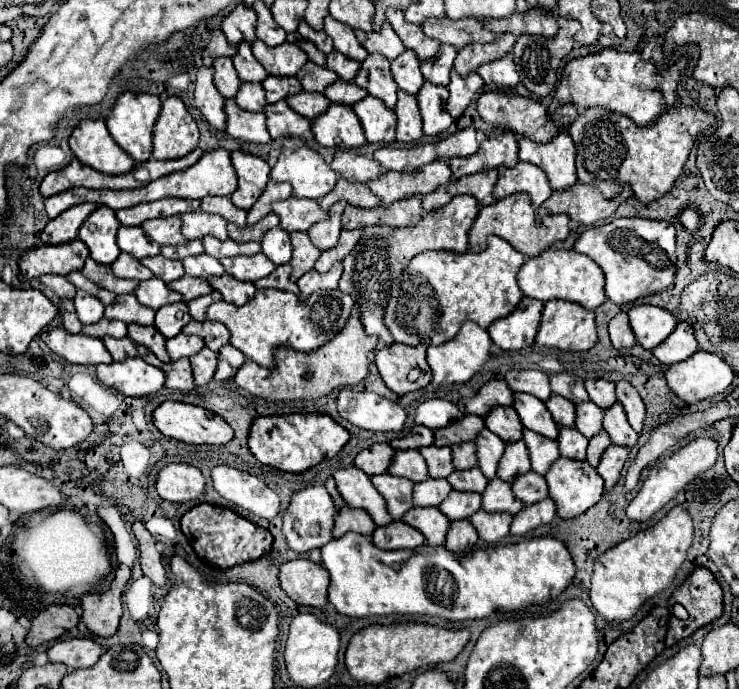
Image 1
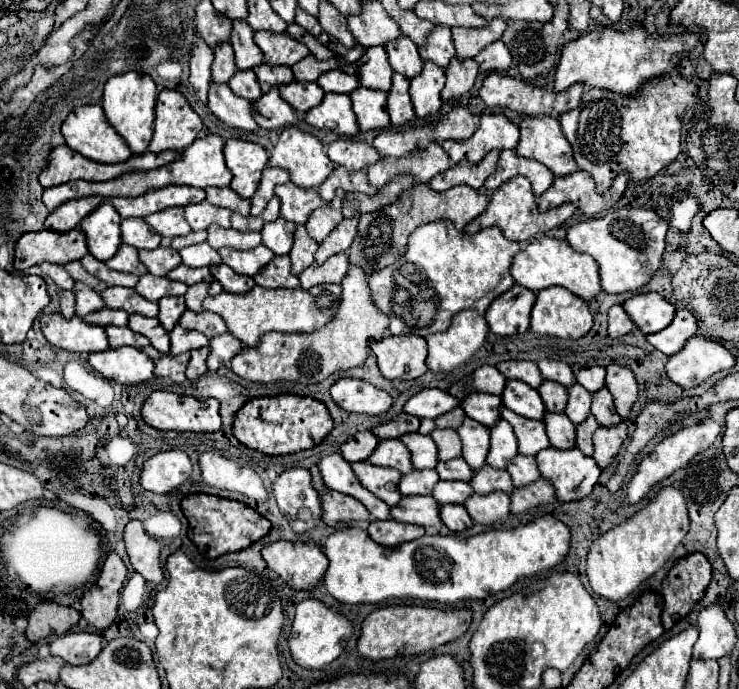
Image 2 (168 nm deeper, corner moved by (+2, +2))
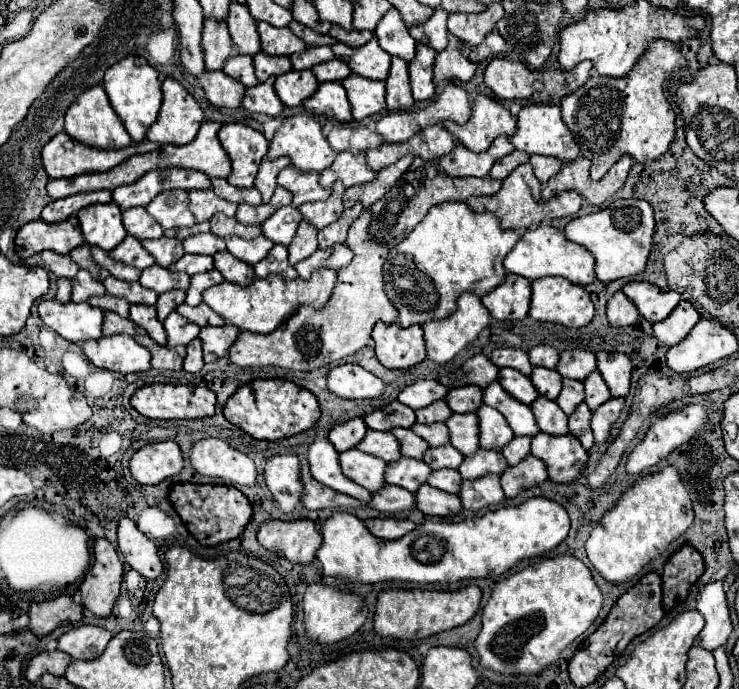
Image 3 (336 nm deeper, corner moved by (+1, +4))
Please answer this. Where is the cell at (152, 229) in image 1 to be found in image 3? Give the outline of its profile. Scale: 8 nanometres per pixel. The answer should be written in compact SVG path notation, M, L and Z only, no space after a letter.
M183 189L159 193L159 197L147 205L147 211L163 229L191 227L195 223L195 217L189 211L189 195Z

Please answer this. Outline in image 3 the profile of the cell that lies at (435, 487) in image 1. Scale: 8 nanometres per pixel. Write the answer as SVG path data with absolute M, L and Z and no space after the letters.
M401 457L393 463L387 463L385 481L415 493L419 489L419 485L423 485L427 481L429 473L431 473L431 467L427 463L423 463L419 459Z

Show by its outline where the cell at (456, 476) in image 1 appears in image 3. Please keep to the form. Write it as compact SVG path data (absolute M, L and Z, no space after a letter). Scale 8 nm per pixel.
M449 443L447 445L441 445L441 447L431 447L425 451L423 455L423 461L431 467L431 469L457 469L459 463L463 461L463 455L451 447Z

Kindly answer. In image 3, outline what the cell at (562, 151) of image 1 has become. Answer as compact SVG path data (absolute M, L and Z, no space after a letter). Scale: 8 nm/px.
M525 105L517 115L517 131L509 137L509 141L515 145L515 149L521 149L525 153L533 155L551 155L563 161L571 161L579 155L579 147L567 129L567 125L561 119L561 107L559 105Z

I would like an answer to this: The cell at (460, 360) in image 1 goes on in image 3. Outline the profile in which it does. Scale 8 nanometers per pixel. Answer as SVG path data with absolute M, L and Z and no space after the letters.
M461 293L457 299L457 311L451 313L445 319L431 319L423 325L423 337L425 337L425 349L427 357L433 359L435 363L447 363L451 361L467 343L471 343L481 329L489 325L489 311L483 307L481 299L475 293Z

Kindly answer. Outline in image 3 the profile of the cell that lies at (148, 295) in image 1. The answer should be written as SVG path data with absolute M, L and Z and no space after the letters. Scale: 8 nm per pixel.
M151 265L151 267L143 269L139 283L147 289L163 293L163 291L171 291L171 289L187 289L189 287L189 275L187 273L173 273L165 267Z

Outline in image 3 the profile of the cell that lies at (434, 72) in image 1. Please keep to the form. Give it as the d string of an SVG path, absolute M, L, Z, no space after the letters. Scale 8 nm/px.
M435 9L433 15L425 23L409 27L409 33L415 41L425 43L425 45L433 47L435 51L445 49L445 45L447 45L447 11Z

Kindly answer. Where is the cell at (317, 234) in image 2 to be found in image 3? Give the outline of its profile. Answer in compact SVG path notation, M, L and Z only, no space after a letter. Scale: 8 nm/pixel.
M341 181L333 183L333 193L327 201L315 201L315 203L303 203L299 207L301 215L317 229L323 229L327 225L331 225L333 221L339 219L339 213L343 211L343 203L341 197L345 193L345 185Z

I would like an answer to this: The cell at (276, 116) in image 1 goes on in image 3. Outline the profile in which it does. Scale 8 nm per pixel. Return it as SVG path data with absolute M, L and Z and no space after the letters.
M269 77L267 81L247 87L243 95L243 107L251 113L265 113L271 117L277 117L283 111L283 103L279 101L275 87L273 87L275 77Z

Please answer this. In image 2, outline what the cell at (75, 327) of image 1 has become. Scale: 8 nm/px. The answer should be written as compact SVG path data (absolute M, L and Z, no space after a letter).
M60 291L60 313L64 319L74 317L74 293L72 291Z

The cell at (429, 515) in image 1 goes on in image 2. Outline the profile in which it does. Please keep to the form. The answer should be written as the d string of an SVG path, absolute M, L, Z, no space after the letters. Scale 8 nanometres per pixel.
M404 497L396 507L390 509L394 521L412 523L420 527L430 527L440 531L440 507L434 497Z

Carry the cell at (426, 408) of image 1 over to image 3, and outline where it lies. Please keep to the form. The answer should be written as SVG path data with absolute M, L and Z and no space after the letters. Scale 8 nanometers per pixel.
M419 379L413 385L405 387L399 393L399 401L411 409L423 409L427 405L431 405L431 401L439 401L447 395L447 387L437 383L437 381L427 381L427 379Z

